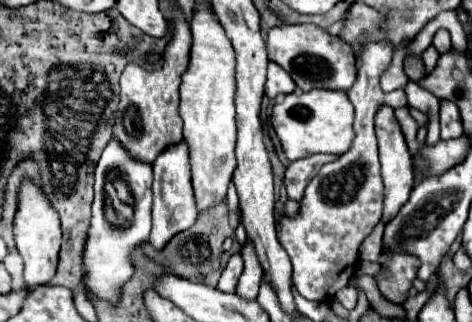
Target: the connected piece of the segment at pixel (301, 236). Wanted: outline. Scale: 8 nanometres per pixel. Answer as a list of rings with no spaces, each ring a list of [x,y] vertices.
[[[373,42],[363,48],[357,64],[357,82],[347,90],[347,96],[355,106],[353,144],[335,162],[325,164],[307,184],[299,202],[299,212],[279,218],[277,238],[291,258],[295,290],[307,300],[331,300],[337,290],[349,284],[357,268],[359,246],[381,220],[383,182],[377,158],[375,114],[383,104],[391,108],[407,106],[403,90],[383,92],[379,88],[379,78],[389,68],[391,58],[393,48],[387,42]]]

